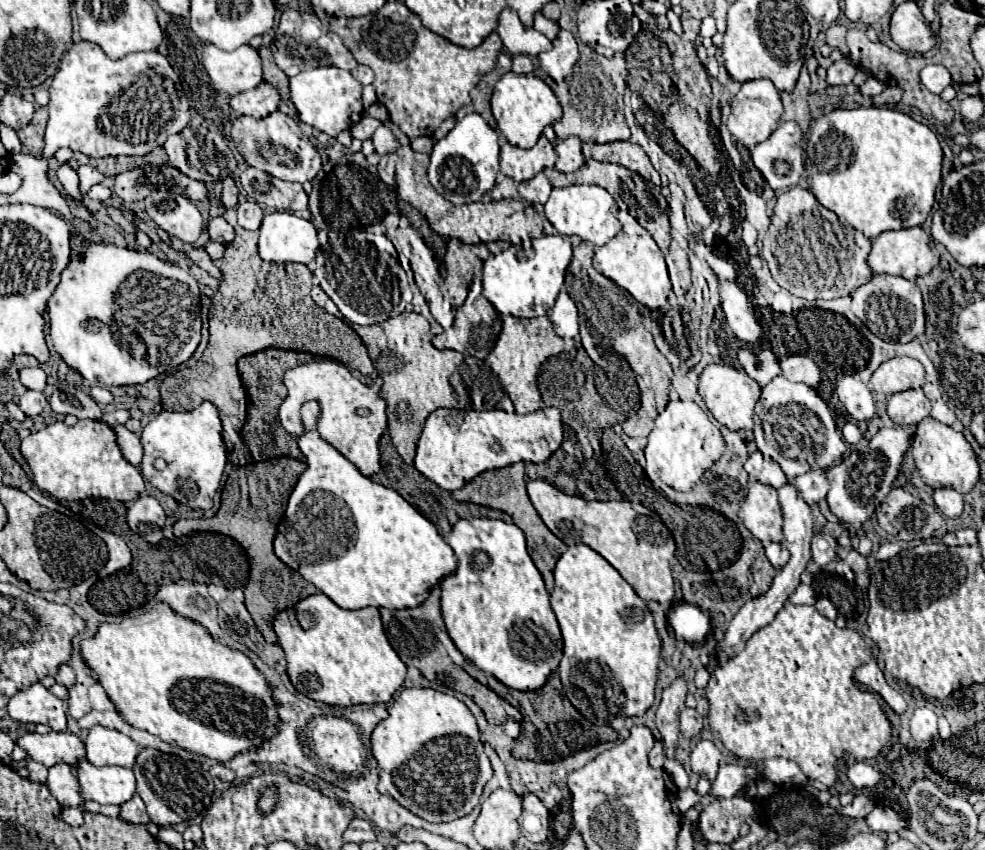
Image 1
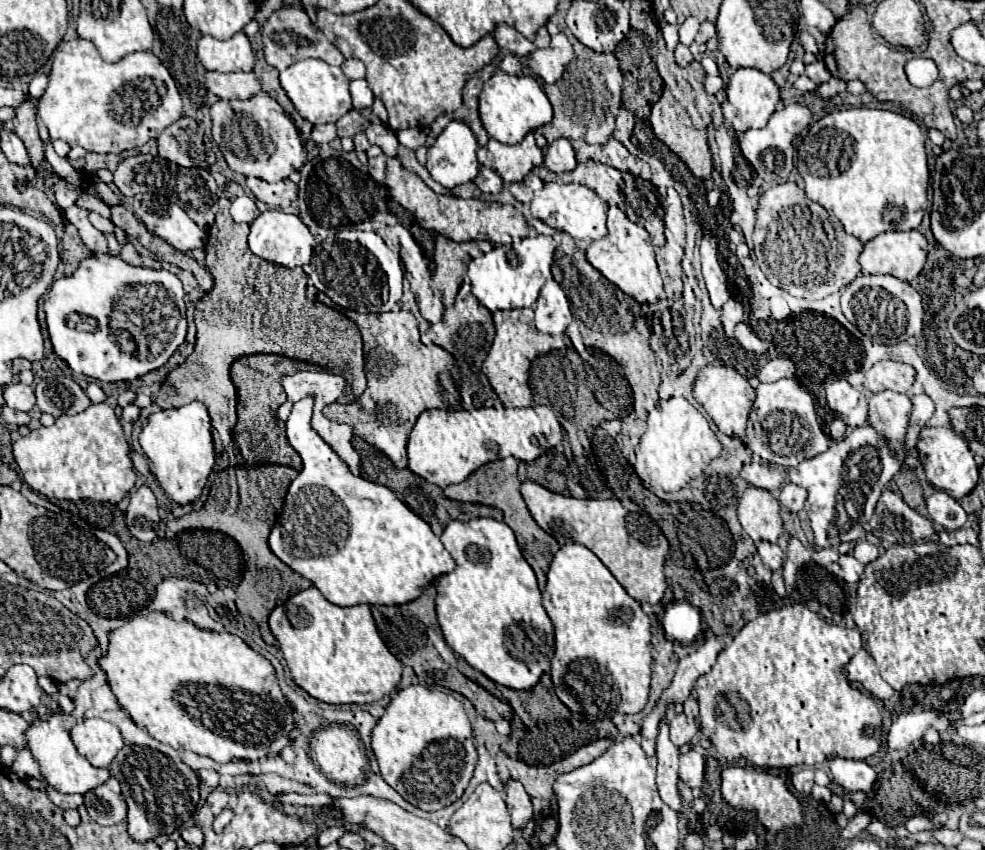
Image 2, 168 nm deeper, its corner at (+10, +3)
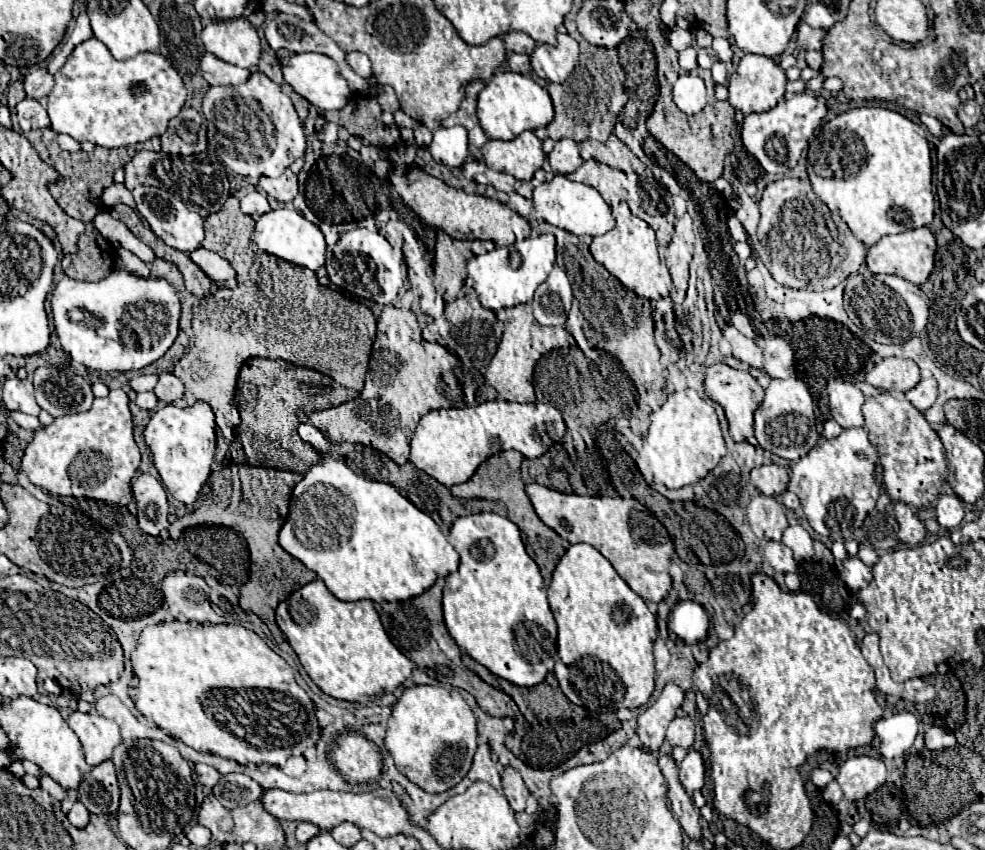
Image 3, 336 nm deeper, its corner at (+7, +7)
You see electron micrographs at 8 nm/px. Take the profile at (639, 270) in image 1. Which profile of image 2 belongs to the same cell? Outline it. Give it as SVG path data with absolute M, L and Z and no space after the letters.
M610 206L606 225L608 234L604 238L592 242L586 250L588 262L598 272L602 272L612 284L616 284L624 294L632 296L636 302L640 302L640 304L658 302L658 298L662 294L662 278L660 278L660 272L656 266L654 246L650 242L648 232L642 226L630 222L618 206Z

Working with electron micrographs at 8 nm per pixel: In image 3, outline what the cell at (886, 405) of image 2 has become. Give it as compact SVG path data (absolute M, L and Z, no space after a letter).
M881 392L879 396L867 398L863 414L869 440L879 452L887 494L893 500L903 500L917 508L929 508L935 502L947 474L947 458L937 432L927 424L921 412L899 394Z

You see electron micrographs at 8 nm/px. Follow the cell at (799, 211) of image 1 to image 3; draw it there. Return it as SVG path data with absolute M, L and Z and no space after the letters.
M808 179L771 182L759 202L759 258L771 276L789 288L829 290L855 274L865 262L865 246L849 230L839 232L829 208L815 195Z

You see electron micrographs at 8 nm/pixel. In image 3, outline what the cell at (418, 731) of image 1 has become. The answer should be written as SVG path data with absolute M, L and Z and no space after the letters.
M415 684L403 690L393 706L385 748L403 776L429 794L441 794L457 786L471 770L477 748L477 722L457 690Z

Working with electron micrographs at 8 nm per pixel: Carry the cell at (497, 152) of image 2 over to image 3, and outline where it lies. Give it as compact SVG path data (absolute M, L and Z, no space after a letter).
M527 130L513 140L487 140L481 148L483 160L489 168L497 172L507 172L517 180L531 180L533 172L545 162L545 152L541 150L541 140L535 132Z

